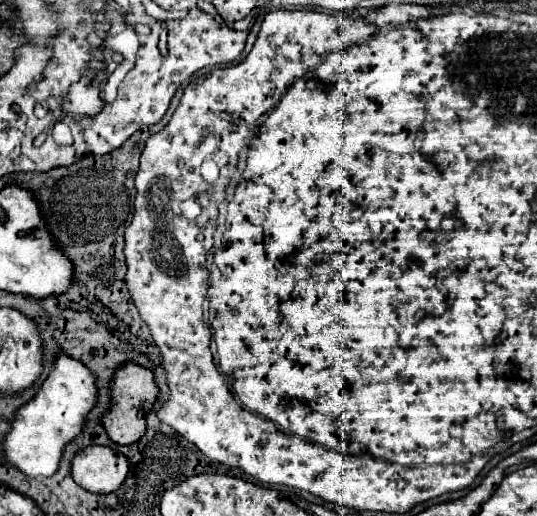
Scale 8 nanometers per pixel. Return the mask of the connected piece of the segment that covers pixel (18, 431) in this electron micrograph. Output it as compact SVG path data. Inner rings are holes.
M57 352L53 370L27 404L15 412L15 420L11 424L11 432L7 432L3 440L3 452L7 462L15 464L15 468L23 470L33 478L53 476L59 468L59 460L67 442L71 442L77 434L81 434L87 412L95 406L95 376L93 372L79 360L67 356L65 352Z

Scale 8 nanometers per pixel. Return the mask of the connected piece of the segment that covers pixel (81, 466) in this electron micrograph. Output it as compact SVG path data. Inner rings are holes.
M97 444L79 450L71 462L73 480L85 490L101 494L117 490L129 470L129 460L121 452Z

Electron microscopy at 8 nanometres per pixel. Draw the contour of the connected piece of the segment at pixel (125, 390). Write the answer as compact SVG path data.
M123 364L119 372L115 372L115 380L111 380L111 406L101 416L101 424L107 436L117 444L133 444L143 436L145 430L145 414L153 408L157 398L157 386L153 382L153 372L139 364Z

